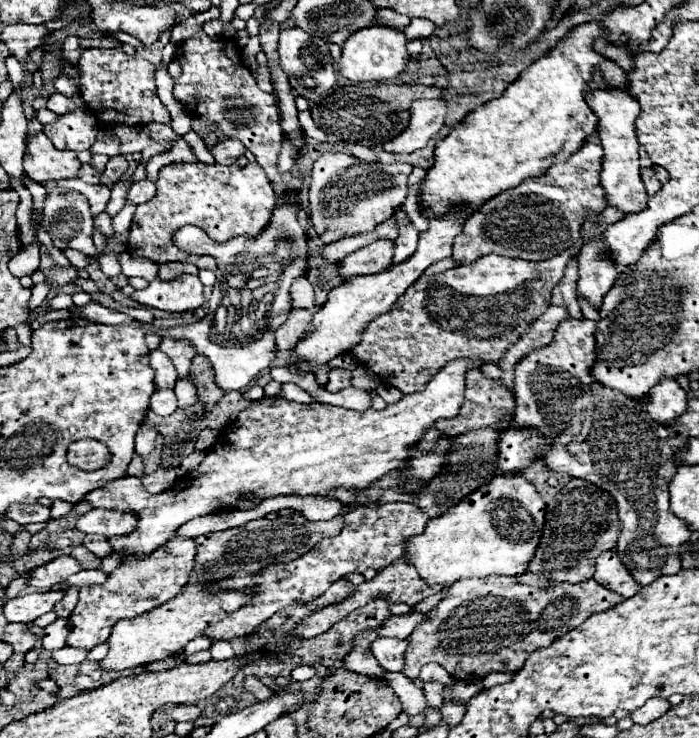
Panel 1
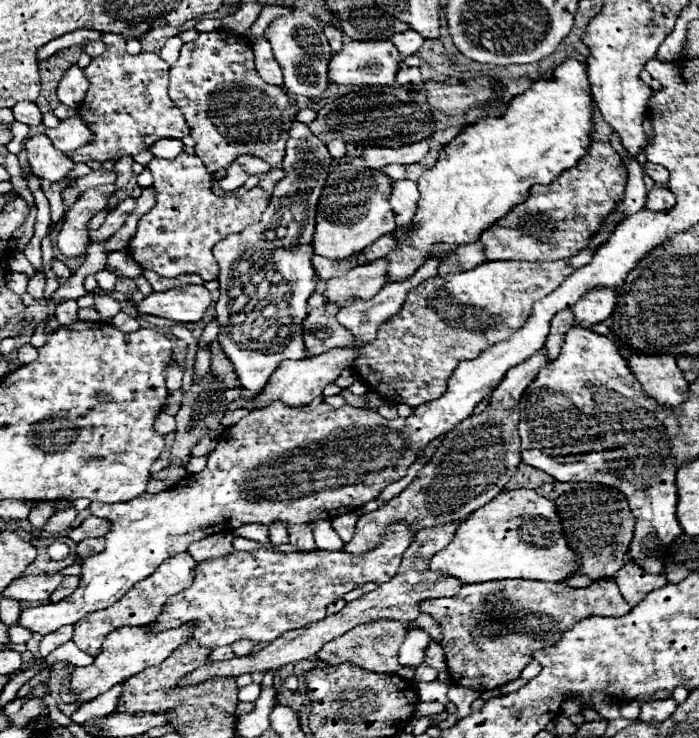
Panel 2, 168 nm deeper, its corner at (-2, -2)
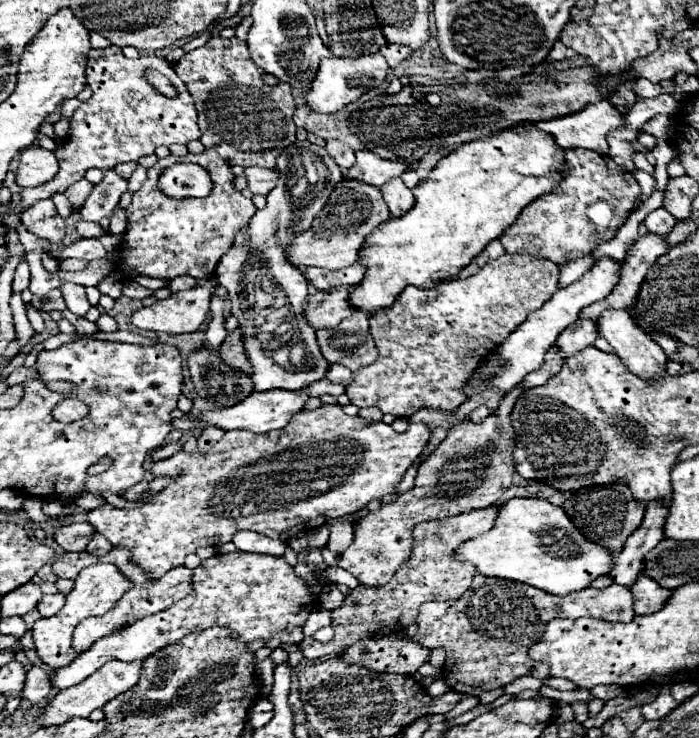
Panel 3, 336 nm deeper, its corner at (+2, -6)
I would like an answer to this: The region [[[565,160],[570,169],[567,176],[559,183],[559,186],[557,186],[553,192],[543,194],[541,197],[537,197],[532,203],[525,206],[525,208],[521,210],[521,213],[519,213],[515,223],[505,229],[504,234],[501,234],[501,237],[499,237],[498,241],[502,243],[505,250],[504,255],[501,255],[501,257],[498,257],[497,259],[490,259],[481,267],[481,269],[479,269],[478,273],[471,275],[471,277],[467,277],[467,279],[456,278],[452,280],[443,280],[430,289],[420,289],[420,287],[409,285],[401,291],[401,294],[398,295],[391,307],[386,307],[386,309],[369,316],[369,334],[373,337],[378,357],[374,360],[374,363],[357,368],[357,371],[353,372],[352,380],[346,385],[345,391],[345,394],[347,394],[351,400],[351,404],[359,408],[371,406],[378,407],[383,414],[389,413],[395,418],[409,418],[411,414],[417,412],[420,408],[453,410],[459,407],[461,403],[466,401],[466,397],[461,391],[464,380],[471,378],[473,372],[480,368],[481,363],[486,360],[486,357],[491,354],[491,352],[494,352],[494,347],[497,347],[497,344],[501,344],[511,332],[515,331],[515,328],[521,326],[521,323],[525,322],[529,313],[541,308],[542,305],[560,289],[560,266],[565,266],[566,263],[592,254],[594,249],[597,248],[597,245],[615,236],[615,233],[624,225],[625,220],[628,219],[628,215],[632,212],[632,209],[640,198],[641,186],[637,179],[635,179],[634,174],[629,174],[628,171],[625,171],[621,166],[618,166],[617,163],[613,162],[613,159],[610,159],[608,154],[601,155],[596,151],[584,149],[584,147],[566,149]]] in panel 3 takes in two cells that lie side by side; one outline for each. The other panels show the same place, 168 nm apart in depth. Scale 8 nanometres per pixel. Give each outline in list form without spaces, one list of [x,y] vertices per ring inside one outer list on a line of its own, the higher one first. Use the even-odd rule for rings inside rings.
[[[584,147],[566,149],[565,160],[570,169],[559,186],[553,192],[543,194],[525,206],[515,223],[505,229],[504,234],[499,237],[498,241],[502,243],[505,254],[526,254],[532,258],[547,259],[558,266],[565,266],[566,263],[592,254],[597,245],[615,236],[628,219],[641,194],[641,186],[634,174],[629,174],[618,166],[608,154],[601,155]]]
[[[504,254],[490,259],[478,273],[467,279],[443,280],[430,289],[405,287],[391,307],[369,316],[369,334],[373,337],[378,357],[374,363],[357,368],[346,385],[351,404],[378,407],[383,414],[409,418],[420,408],[453,410],[466,401],[461,386],[480,368],[494,347],[525,322],[529,313],[542,307],[560,289],[560,266],[547,259],[526,254]]]

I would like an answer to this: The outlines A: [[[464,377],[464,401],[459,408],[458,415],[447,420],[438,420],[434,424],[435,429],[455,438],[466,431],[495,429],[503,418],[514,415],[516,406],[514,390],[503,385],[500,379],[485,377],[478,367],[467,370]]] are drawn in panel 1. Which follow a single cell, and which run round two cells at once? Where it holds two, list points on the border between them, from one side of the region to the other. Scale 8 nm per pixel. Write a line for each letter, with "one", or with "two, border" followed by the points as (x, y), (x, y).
A: one

